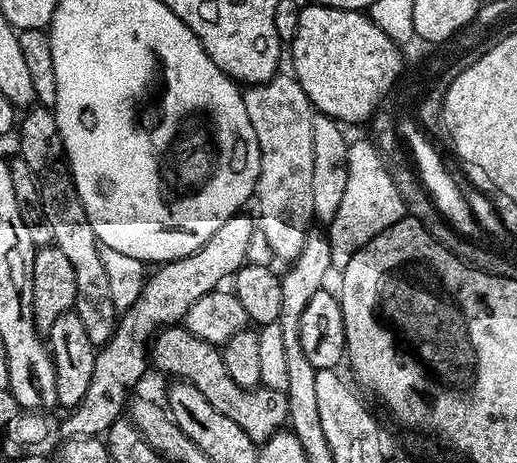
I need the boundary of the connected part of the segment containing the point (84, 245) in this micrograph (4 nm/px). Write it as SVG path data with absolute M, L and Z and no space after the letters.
M34 106L23 116L26 117L23 120L21 117L16 128L17 155L24 162L28 162L28 170L32 170L32 178L40 194L42 213L47 226L52 230L53 247L60 249L68 257L68 262L72 262L72 271L76 277L76 302L72 310L76 318L80 318L80 323L84 325L84 330L95 349L103 348L112 338L120 311L112 300L111 286L99 257L99 241L88 222L84 202L80 202L78 197L53 111Z

